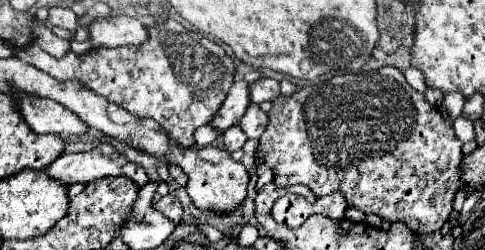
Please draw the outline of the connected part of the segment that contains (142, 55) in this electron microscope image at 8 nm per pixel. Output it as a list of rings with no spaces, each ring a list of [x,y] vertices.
[[[162,19],[148,27],[148,43],[138,47],[96,48],[101,47],[93,45],[93,49],[82,55],[68,51],[68,55],[56,59],[38,45],[28,45],[18,49],[16,55],[56,81],[78,81],[82,87],[90,87],[96,95],[124,107],[136,117],[152,117],[168,133],[172,143],[180,147],[196,145],[194,131],[214,119],[236,75],[232,57],[216,41],[186,29],[174,19]]]

